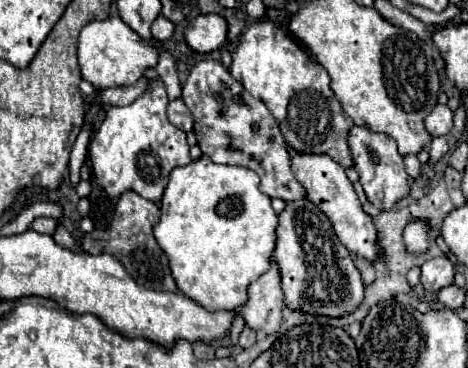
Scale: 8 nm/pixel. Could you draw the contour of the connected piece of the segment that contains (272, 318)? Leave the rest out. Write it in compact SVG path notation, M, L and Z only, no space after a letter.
M271 260L271 268L249 284L247 302L241 308L241 314L247 326L271 334L279 330L283 304L285 296L281 290L281 274L277 262Z

